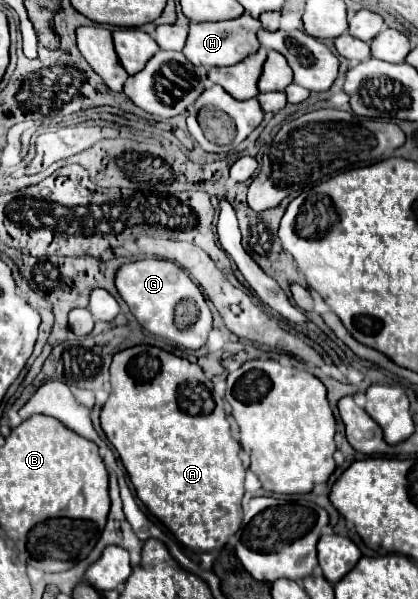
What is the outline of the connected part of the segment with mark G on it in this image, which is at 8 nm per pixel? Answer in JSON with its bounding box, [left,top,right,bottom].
[115,259,213,349]

